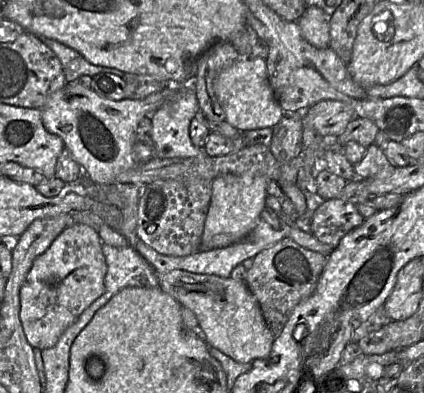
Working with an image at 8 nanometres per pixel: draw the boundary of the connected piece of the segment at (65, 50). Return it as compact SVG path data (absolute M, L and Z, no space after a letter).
M48 38L41 39L60 60L67 83L75 82L82 75L93 77L98 73L111 73L123 79L126 75L126 73L115 68L89 63L79 52L59 41Z

